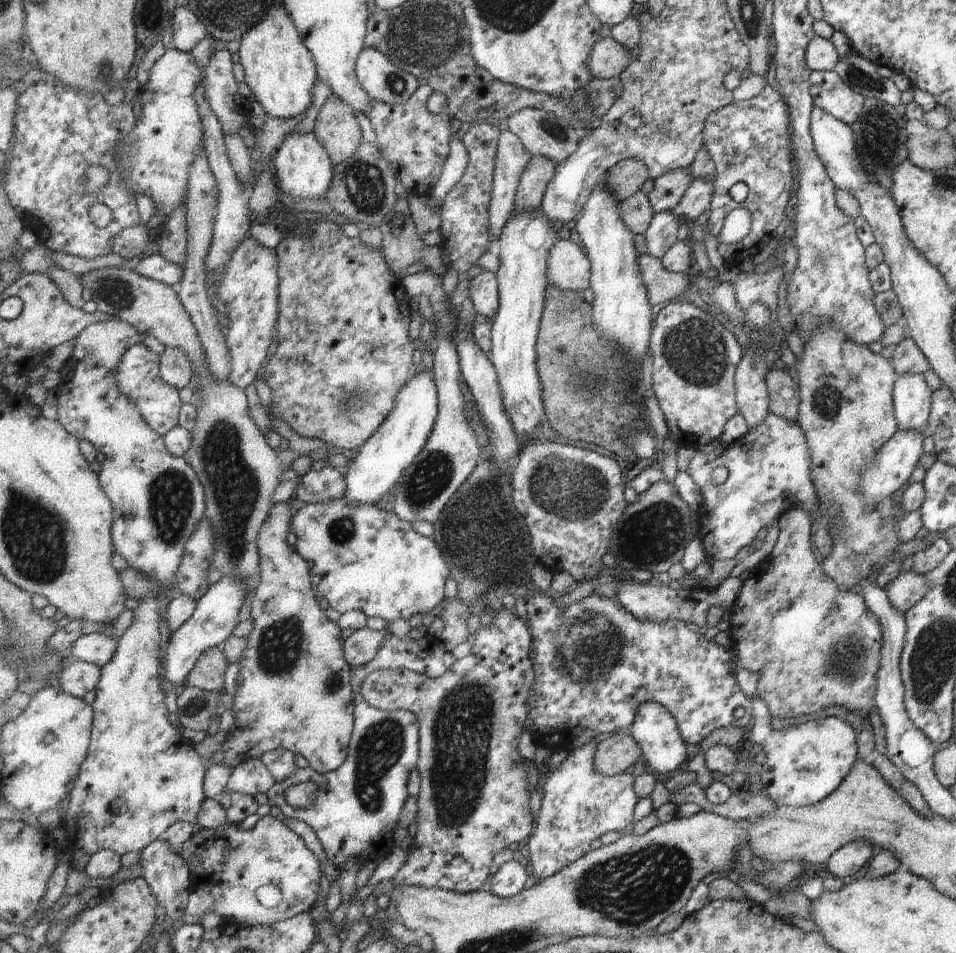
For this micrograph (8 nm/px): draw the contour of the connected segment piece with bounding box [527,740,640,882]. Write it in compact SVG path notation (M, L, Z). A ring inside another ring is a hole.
M591 740L577 749L569 750L558 769L541 783L544 797L538 812L535 830L527 841L530 850L530 873L538 882L547 880L580 861L591 851L591 842L606 833L628 833L633 814L639 804L632 774L605 776L596 770L597 742Z

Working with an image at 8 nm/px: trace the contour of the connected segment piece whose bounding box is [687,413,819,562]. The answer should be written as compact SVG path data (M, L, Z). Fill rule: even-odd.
M767 414L761 426L748 428L745 436L727 446L724 452L707 462L705 454L695 450L687 472L701 494L701 502L696 510L695 537L699 538L709 562L733 559L733 556L750 546L761 528L776 522L789 508L801 508L811 514L812 524L818 520L818 506L811 470L809 454L803 434L794 422ZM718 466L727 470L723 484L711 483L711 473Z

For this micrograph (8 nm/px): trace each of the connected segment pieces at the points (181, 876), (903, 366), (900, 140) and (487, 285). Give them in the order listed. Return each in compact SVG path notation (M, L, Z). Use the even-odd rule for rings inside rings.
M163 838L149 844L149 846L140 853L140 857L139 864L144 871L142 878L147 880L149 886L152 887L152 892L156 895L157 900L159 900L160 907L168 912L173 920L181 918L191 898L190 879L192 873L186 861L179 853L175 854L175 852L171 850L171 847L167 846Z
M908 336L904 337L895 346L889 362L896 375L917 374L922 376L930 368L925 356L921 354L919 348L915 346Z
M867 98L863 102L859 118L849 126L851 134L855 134L853 142L861 168L865 170L869 180L875 182L875 186L881 186L881 190L885 190L885 194L891 194L895 168L908 158L905 122L907 120L897 114L894 107L884 104L881 100Z
M483 268L471 282L473 306L481 317L492 321L500 310L500 287L498 274Z

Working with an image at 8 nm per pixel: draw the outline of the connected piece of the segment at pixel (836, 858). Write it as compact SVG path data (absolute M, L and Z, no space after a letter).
M853 840L845 846L841 846L827 860L825 869L837 878L845 878L855 874L865 862L871 859L873 848L865 840Z

